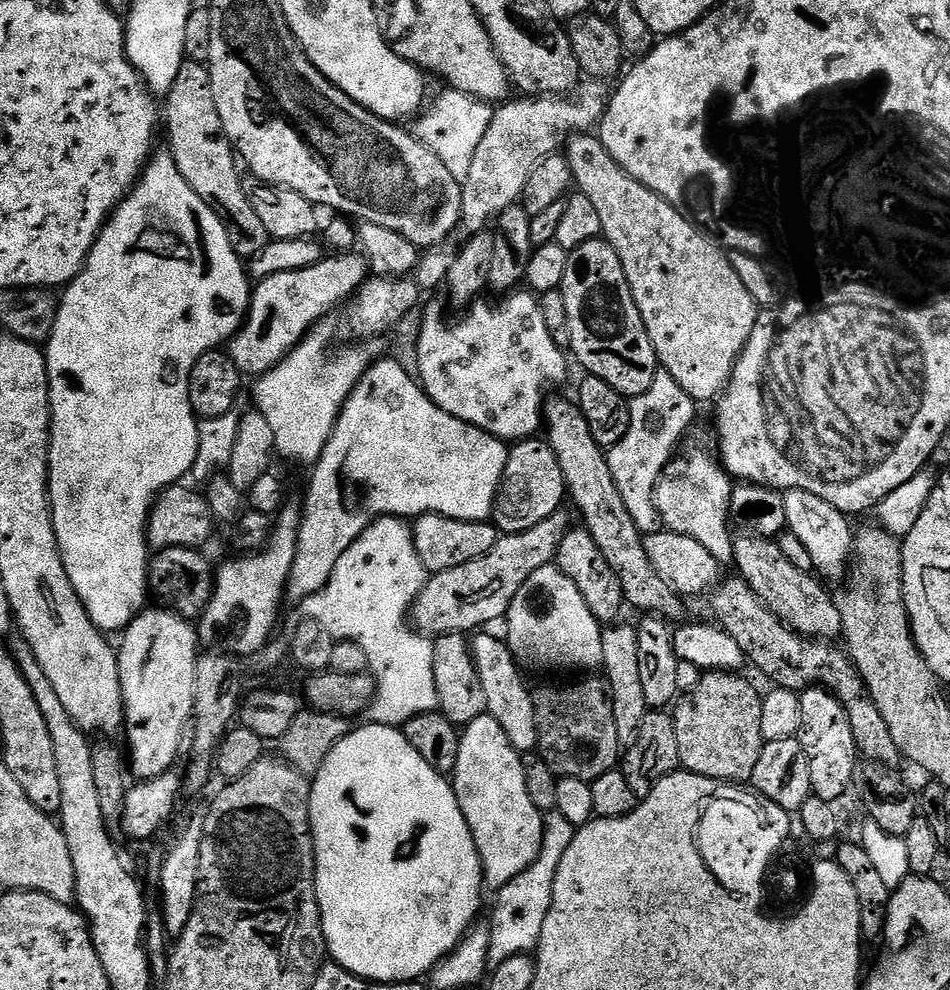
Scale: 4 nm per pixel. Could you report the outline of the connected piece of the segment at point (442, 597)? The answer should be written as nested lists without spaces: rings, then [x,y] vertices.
[[[558,511],[546,518],[546,522],[525,532],[501,535],[494,550],[474,562],[429,575],[410,609],[411,623],[421,633],[435,638],[445,634],[472,634],[487,629],[484,627],[495,620],[503,621],[510,610],[510,602],[514,602],[514,594],[522,590],[522,582],[526,582],[534,570],[542,570],[542,566],[555,561],[558,542],[562,542],[570,527],[566,512]]]

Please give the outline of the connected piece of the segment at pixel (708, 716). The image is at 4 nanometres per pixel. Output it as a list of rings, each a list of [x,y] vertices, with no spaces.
[[[708,670],[701,675],[698,686],[677,699],[674,704],[674,730],[678,734],[678,754],[680,768],[693,772],[695,776],[705,776],[721,782],[748,782],[754,774],[754,766],[760,757],[760,751],[766,743],[762,734],[761,689],[756,689],[748,680],[743,680],[735,671],[718,672]]]

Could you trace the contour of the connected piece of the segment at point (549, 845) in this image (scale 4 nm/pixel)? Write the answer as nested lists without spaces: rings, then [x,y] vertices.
[[[556,811],[544,817],[544,837],[538,856],[518,878],[506,882],[506,886],[495,889],[496,901],[492,904],[492,920],[488,924],[490,930],[490,950],[488,963],[492,968],[502,966],[509,958],[535,953],[542,938],[542,926],[546,922],[546,914],[550,914],[550,906],[554,898],[554,874],[558,874],[558,862],[562,862],[562,854],[566,854],[566,846],[570,846],[576,837],[576,827],[562,814]]]

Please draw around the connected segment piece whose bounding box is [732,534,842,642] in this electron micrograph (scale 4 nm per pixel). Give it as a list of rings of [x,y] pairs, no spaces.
[[[751,534],[733,535],[733,558],[735,567],[740,567],[739,579],[745,580],[749,588],[756,591],[756,597],[779,620],[787,623],[788,627],[800,633],[802,636],[823,640],[835,641],[842,633],[842,616],[838,614],[838,608],[833,595],[819,584],[812,572],[798,570],[798,566],[792,565],[782,554],[779,543],[767,536],[753,536]]]

